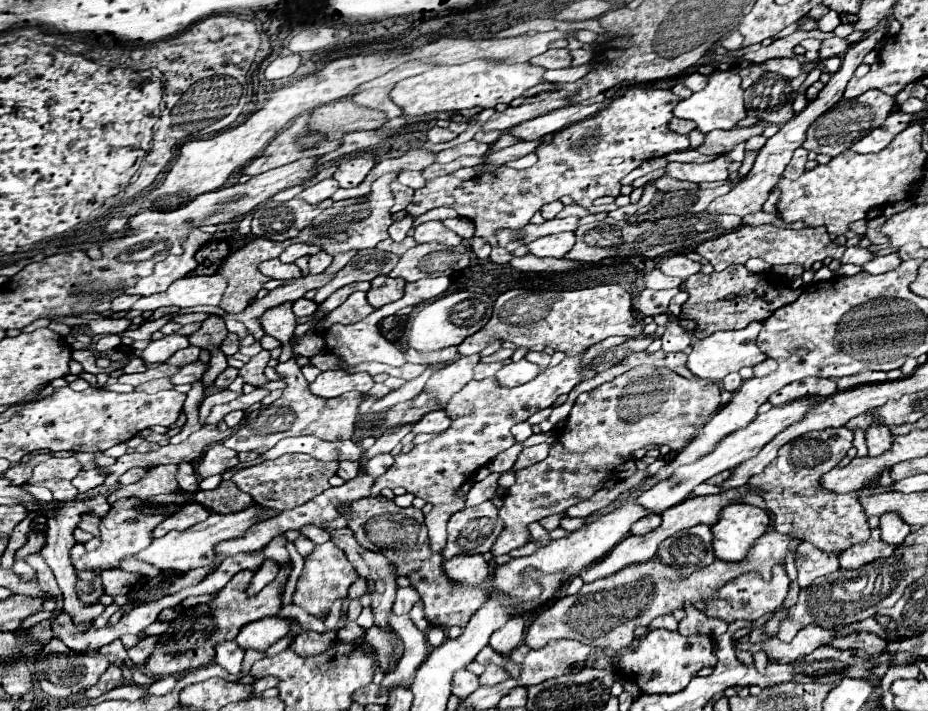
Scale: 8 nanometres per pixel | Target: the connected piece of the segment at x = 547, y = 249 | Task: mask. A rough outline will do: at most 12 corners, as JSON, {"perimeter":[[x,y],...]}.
{"perimeter":[[575,233],[539,237],[531,241],[535,257],[561,259],[571,251]]}

